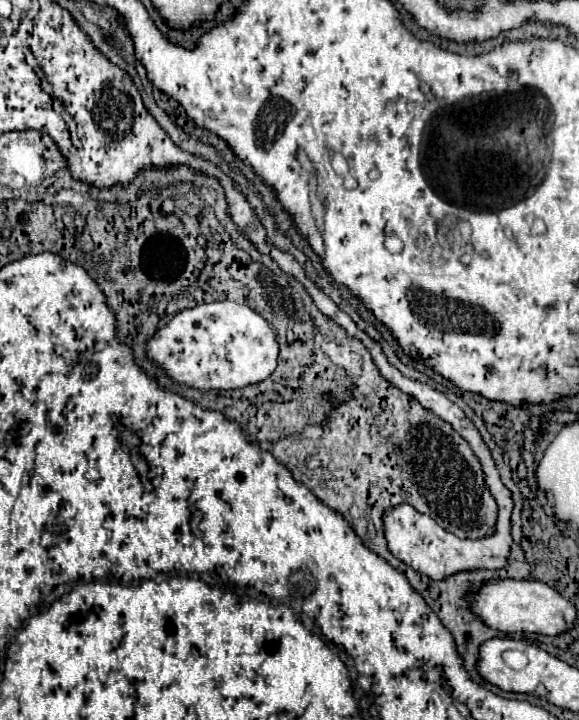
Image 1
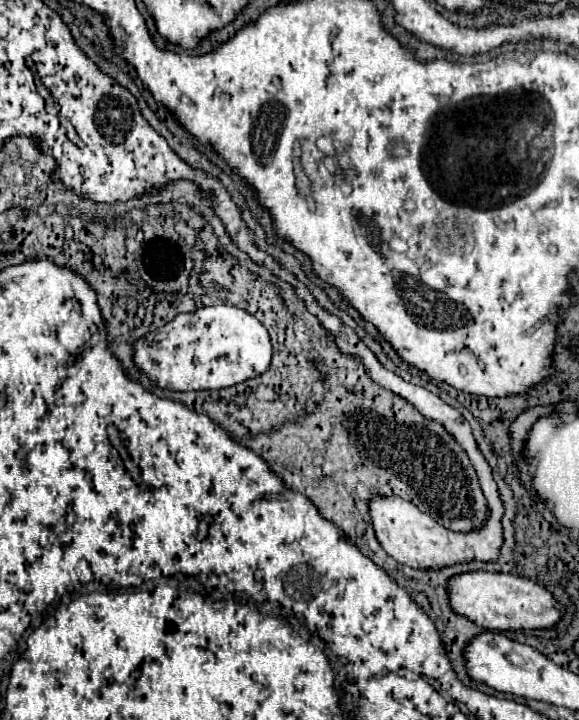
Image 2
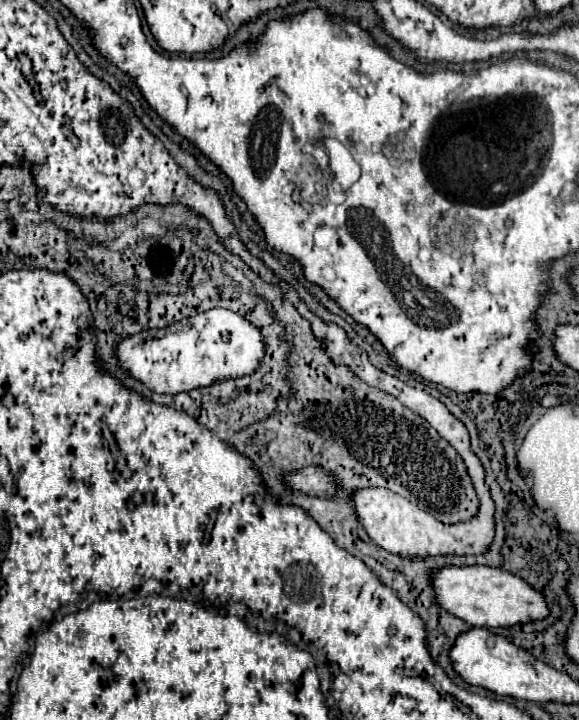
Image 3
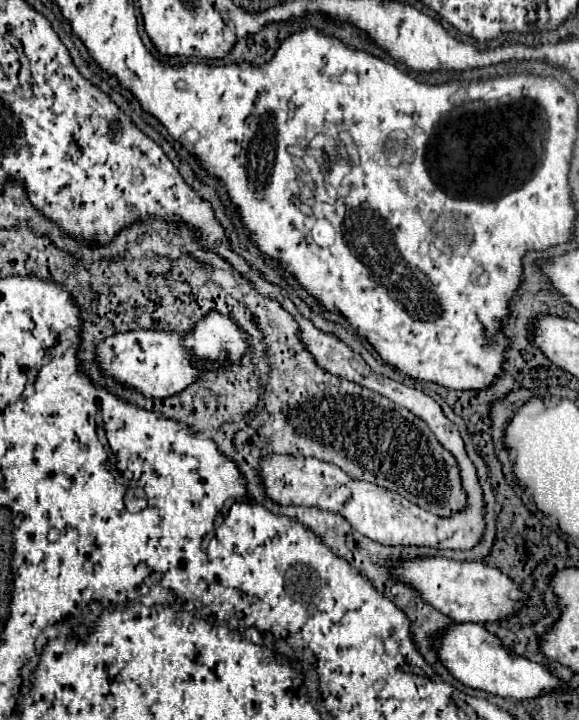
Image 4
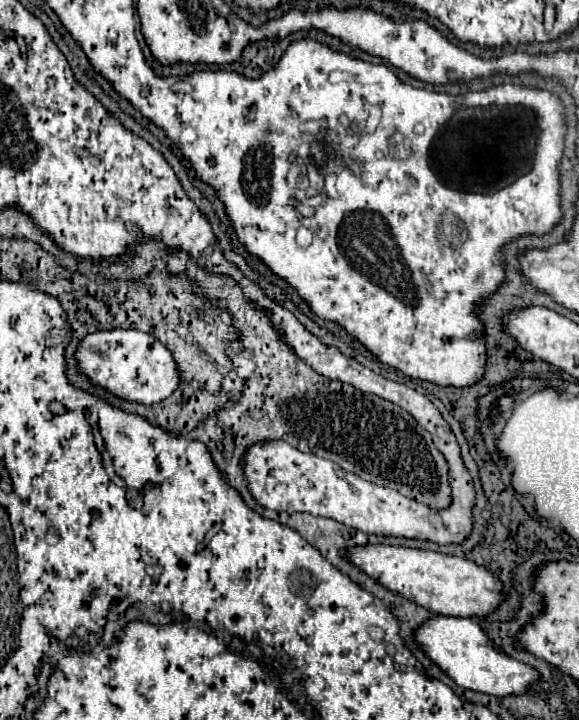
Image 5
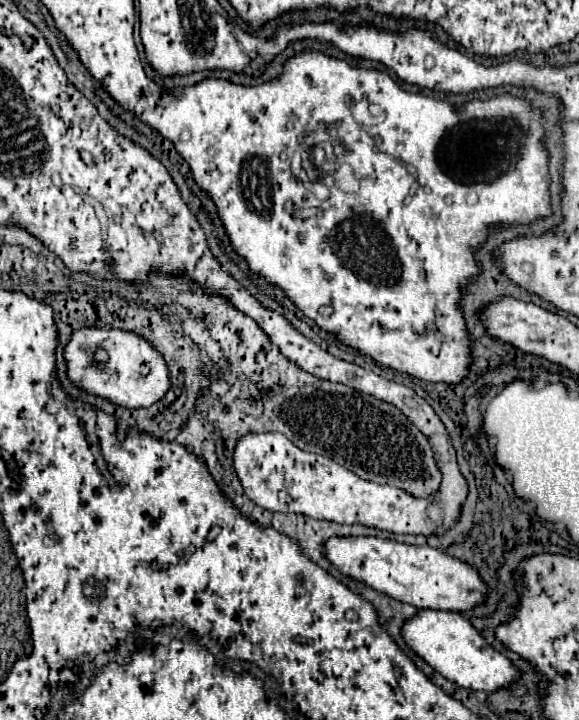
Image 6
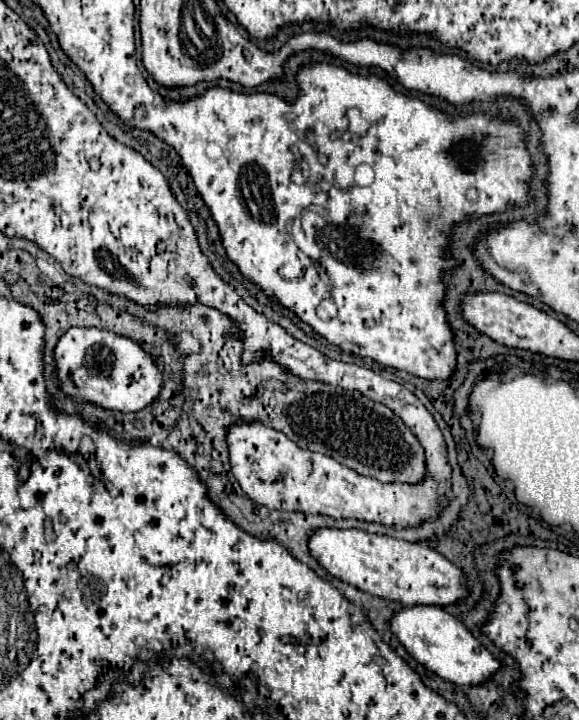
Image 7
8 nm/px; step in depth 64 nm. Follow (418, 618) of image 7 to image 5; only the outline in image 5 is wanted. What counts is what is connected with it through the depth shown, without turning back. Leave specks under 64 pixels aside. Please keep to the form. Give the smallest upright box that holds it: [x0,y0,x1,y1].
[414,616,540,696]

